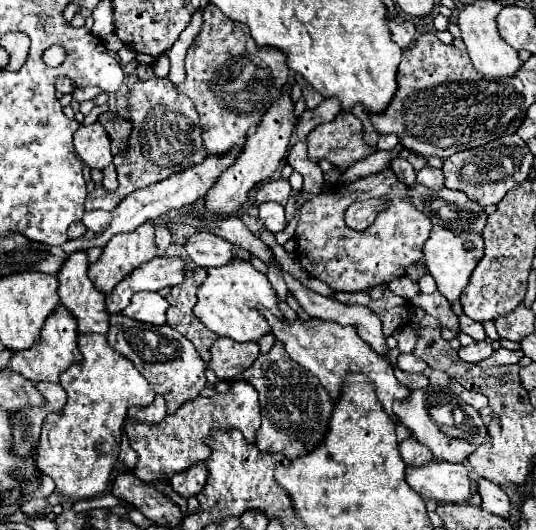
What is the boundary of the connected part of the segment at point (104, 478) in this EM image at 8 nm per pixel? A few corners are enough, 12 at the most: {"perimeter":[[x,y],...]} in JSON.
{"perimeter":[[104,335],[60,375],[36,467],[72,501],[106,491],[126,411],[154,401]]}

